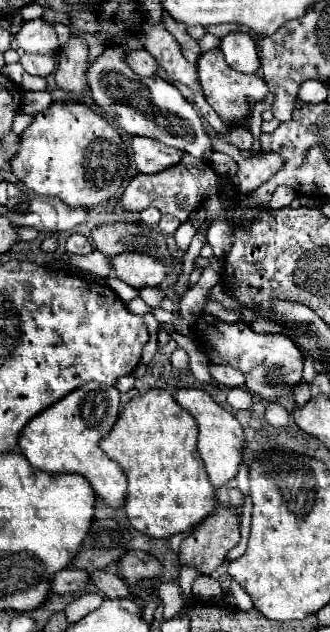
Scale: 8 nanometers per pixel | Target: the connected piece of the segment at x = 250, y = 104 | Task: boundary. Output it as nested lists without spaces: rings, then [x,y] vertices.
[[[211,49],[201,53],[199,61],[197,61],[197,73],[199,73],[199,83],[201,89],[205,93],[207,103],[215,109],[215,113],[221,117],[223,123],[245,123],[251,113],[255,103],[263,101],[269,93],[269,87],[265,83],[265,79],[261,79],[259,75],[251,73],[239,73],[235,69],[231,69],[221,53],[221,49]]]

